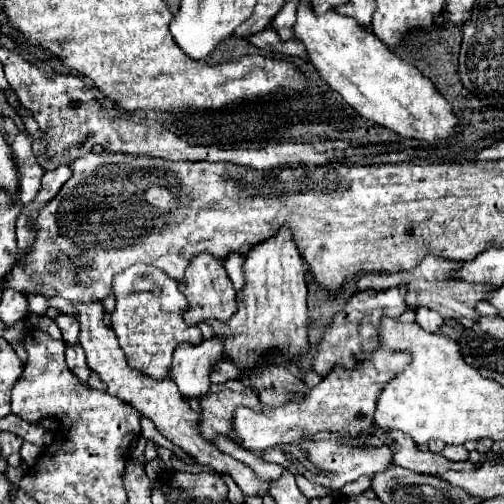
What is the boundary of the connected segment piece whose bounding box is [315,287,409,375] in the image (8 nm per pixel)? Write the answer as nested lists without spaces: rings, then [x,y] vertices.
[[[395,287],[395,289],[387,289],[387,291],[373,291],[373,289],[365,289],[355,293],[349,301],[347,301],[347,315],[341,313],[335,317],[335,321],[327,327],[325,331],[325,339],[321,341],[319,349],[317,349],[317,373],[327,375],[327,371],[331,371],[331,367],[355,367],[357,359],[371,355],[375,349],[379,349],[379,323],[383,317],[399,317],[403,315],[407,309],[407,301],[405,301],[405,287]]]

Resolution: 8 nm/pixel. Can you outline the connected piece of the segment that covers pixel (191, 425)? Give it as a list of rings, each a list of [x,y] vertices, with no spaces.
[[[75,303],[75,307],[79,309],[79,317],[77,317],[81,321],[79,341],[81,341],[81,347],[85,349],[87,363],[89,363],[91,371],[101,375],[101,379],[107,385],[109,395],[119,397],[121,401],[135,407],[141,415],[149,417],[155,423],[155,427],[159,429],[159,433],[163,437],[167,437],[173,445],[181,447],[189,457],[193,457],[193,461],[197,465],[207,465],[219,475],[229,475],[247,497],[255,497],[255,495],[265,497],[265,495],[269,495],[271,481],[259,479],[249,465],[245,465],[245,463],[233,459],[231,455],[219,451],[213,443],[203,439],[199,435],[199,431],[195,431],[195,423],[199,423],[199,413],[195,413],[189,407],[189,403],[179,395],[179,391],[177,391],[177,387],[175,387],[175,383],[171,379],[155,381],[155,379],[151,379],[151,377],[143,375],[141,371],[127,365],[127,359],[125,359],[125,355],[123,355],[123,351],[121,351],[121,347],[119,347],[119,343],[115,339],[115,333],[103,323],[105,309],[103,309],[101,303]]]

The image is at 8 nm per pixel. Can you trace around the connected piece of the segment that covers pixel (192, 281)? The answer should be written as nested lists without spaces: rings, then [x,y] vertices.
[[[207,253],[199,255],[187,267],[185,277],[187,277],[187,285],[181,287],[181,291],[185,293],[185,297],[189,301],[189,311],[185,313],[185,321],[191,321],[191,325],[197,325],[197,323],[209,321],[209,319],[219,319],[219,321],[231,319],[231,315],[235,313],[235,289],[233,289],[233,283],[227,277],[227,271],[221,261],[213,259]]]

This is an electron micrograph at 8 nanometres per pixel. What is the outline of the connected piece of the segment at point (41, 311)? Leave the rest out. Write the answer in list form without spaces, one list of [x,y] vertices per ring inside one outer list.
[[[27,295],[29,299],[29,311],[37,313],[37,315],[47,315],[49,309],[49,301],[43,295]]]

